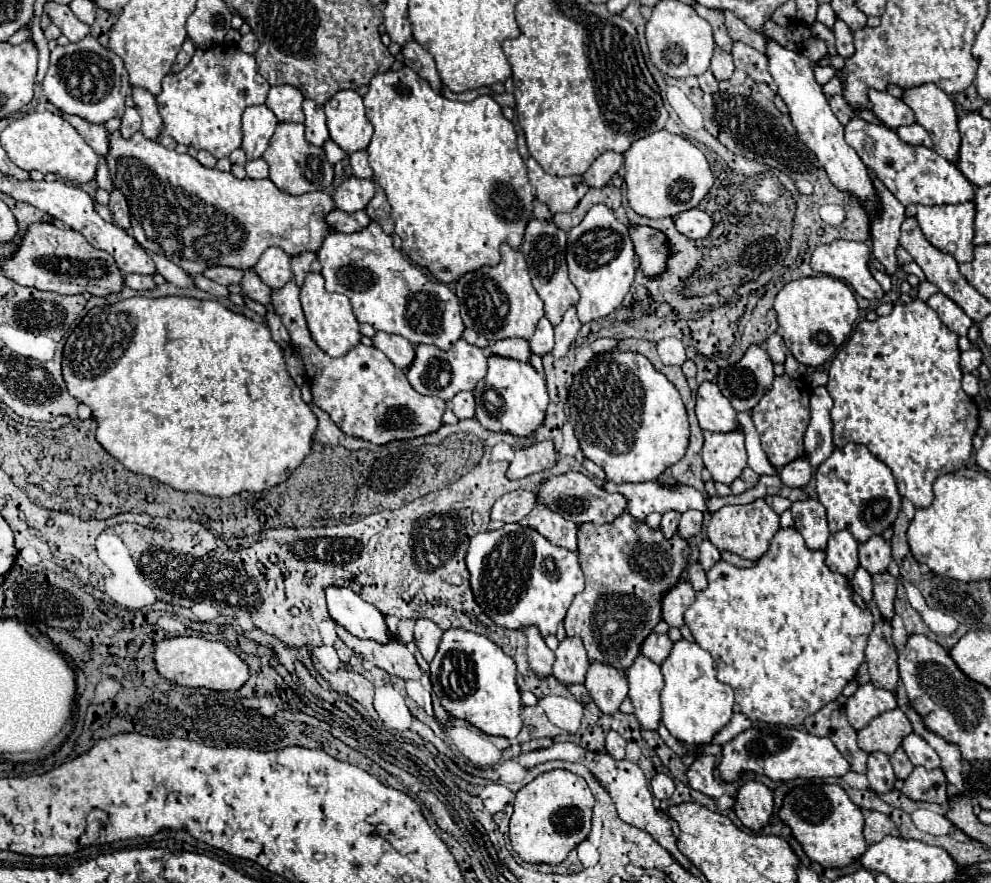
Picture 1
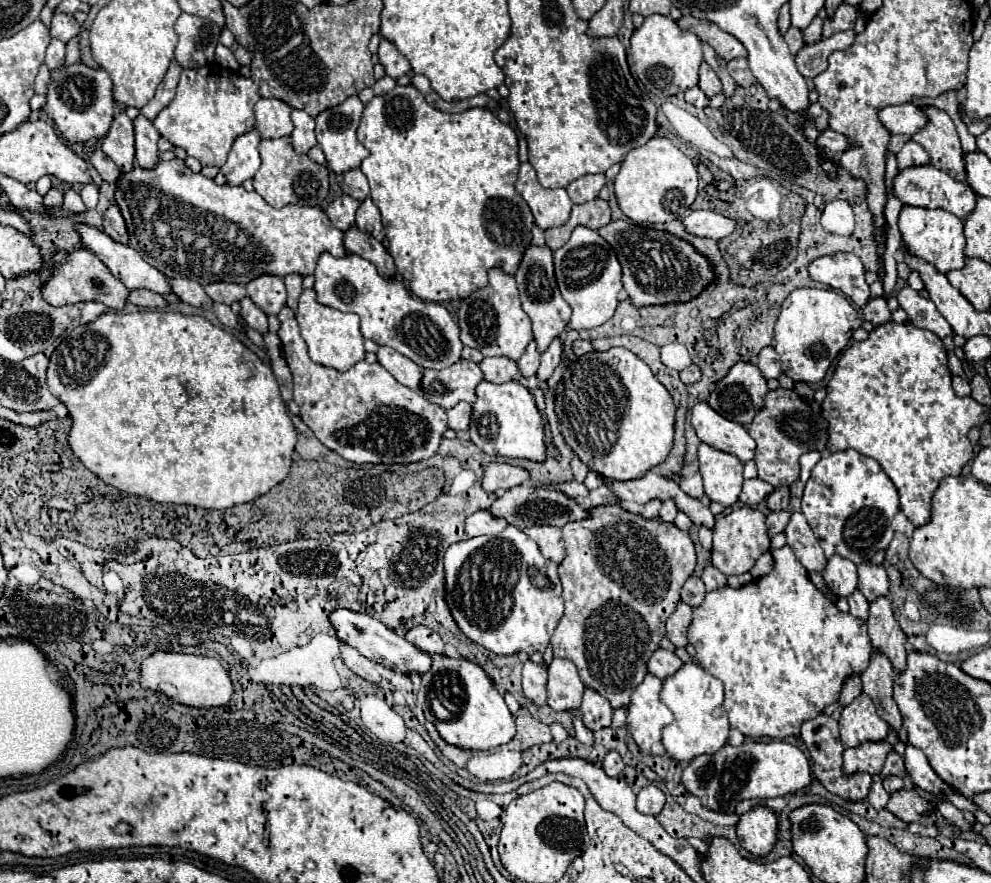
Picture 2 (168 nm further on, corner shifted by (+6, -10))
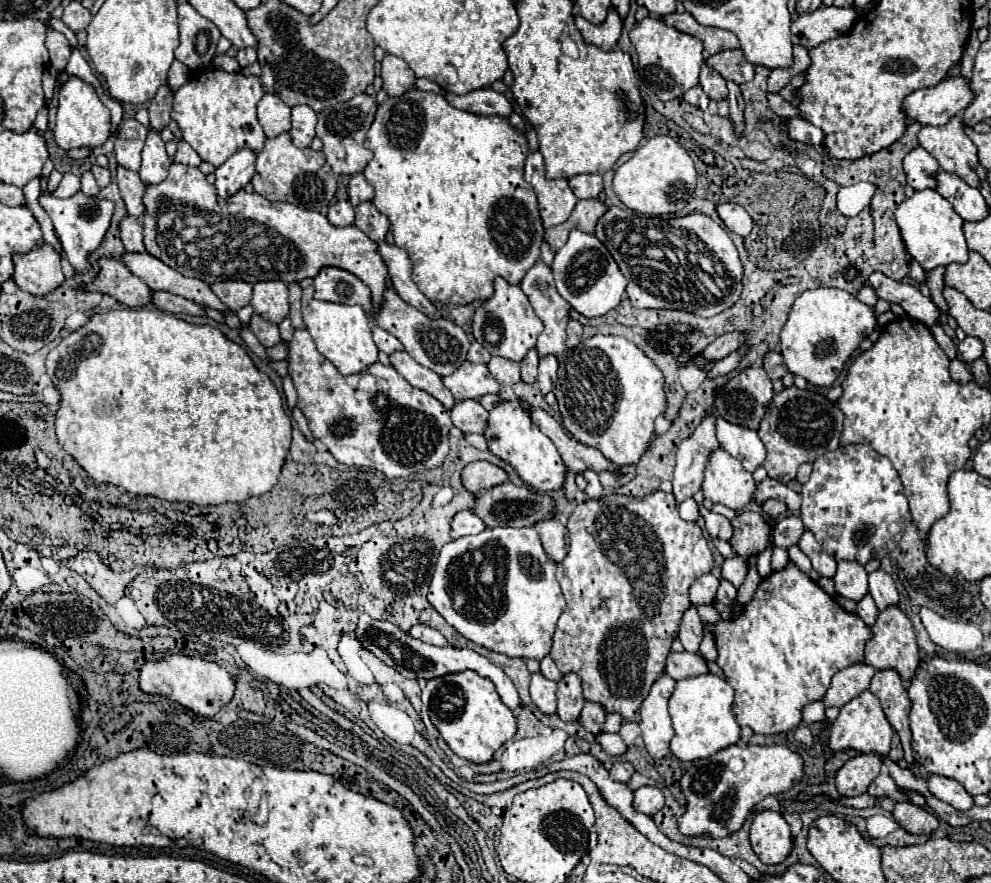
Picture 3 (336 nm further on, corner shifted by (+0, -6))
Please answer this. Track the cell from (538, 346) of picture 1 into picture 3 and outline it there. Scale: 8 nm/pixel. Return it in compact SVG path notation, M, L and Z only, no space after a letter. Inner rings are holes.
M530 349L528 355L520 361L520 367L522 367L522 381L534 383L538 377L538 353L534 349Z

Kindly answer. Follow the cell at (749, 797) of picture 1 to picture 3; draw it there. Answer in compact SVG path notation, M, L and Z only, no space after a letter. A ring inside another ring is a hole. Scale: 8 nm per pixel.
M770 809L756 813L750 827L750 841L754 853L766 865L782 863L792 851L790 825L784 821L782 813Z

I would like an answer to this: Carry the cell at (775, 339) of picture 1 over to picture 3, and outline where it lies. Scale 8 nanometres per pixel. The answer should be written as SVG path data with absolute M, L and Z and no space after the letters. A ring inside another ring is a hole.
M770 351L766 357L764 357L764 369L766 369L766 373L768 373L768 377L774 381L774 379L782 379L786 373L788 373L788 369L786 369L786 365L784 365L784 361L782 361L782 355L780 353L774 353L774 351Z

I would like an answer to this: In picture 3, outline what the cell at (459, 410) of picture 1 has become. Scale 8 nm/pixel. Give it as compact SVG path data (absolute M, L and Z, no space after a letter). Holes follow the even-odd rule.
M464 399L450 411L452 423L464 433L484 433L488 411L474 399Z

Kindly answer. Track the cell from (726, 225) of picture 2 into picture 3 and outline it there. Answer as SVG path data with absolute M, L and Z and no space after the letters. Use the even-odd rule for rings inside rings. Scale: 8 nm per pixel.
M724 203L724 205L718 205L716 209L718 209L720 219L724 221L724 225L726 225L730 231L734 231L734 233L738 233L738 235L742 235L742 237L748 237L748 235L750 235L754 223L752 223L752 217L750 217L740 205Z

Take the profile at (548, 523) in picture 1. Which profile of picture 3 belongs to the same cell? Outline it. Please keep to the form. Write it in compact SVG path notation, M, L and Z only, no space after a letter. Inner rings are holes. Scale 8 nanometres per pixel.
M550 517L550 519L538 521L534 525L534 529L538 531L542 547L548 553L548 557L554 559L556 563L560 563L566 557L566 551L570 545L570 535L568 535L566 525L562 525L558 519Z

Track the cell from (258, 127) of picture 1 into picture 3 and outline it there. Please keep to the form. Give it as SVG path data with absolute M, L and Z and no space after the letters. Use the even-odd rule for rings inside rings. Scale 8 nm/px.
M242 149L234 153L226 163L216 167L214 171L216 195L220 199L228 199L234 193L238 193L246 183L250 183L254 175L254 161L256 161L256 153L250 149Z

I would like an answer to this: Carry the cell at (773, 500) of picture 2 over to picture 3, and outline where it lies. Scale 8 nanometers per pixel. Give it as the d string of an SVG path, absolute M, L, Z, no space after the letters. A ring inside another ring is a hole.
M768 499L766 503L762 503L762 511L768 513L770 517L780 517L786 513L786 505L778 499Z

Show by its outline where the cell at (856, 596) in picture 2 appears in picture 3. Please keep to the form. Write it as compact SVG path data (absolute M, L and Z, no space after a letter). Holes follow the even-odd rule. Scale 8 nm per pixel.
M866 595L862 601L858 601L858 607L856 607L856 615L870 627L874 621L876 621L876 617L878 617L878 607L876 607L876 603L874 603L874 599L870 597L870 595Z

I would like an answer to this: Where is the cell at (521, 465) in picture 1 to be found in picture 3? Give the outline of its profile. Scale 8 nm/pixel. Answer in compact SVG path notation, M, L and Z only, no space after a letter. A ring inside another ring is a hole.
M478 461L478 463L468 463L464 469L462 469L462 475L460 475L460 481L462 485L470 491L470 493L478 493L478 489L490 489L494 485L500 485L504 483L508 477L506 473L488 463L488 461Z

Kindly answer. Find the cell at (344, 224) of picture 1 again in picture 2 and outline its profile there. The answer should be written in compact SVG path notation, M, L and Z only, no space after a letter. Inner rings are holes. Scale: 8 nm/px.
M356 225L344 231L344 247L346 247L346 251L372 261L378 267L380 275L396 275L394 259L388 255L384 245L380 241L376 241L372 235L362 233Z

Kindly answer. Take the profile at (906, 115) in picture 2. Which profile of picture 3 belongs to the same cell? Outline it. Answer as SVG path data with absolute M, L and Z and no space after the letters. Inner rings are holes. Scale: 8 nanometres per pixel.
M946 75L938 85L910 93L904 101L904 111L910 119L920 121L922 125L946 125L972 101L974 91L966 77Z

